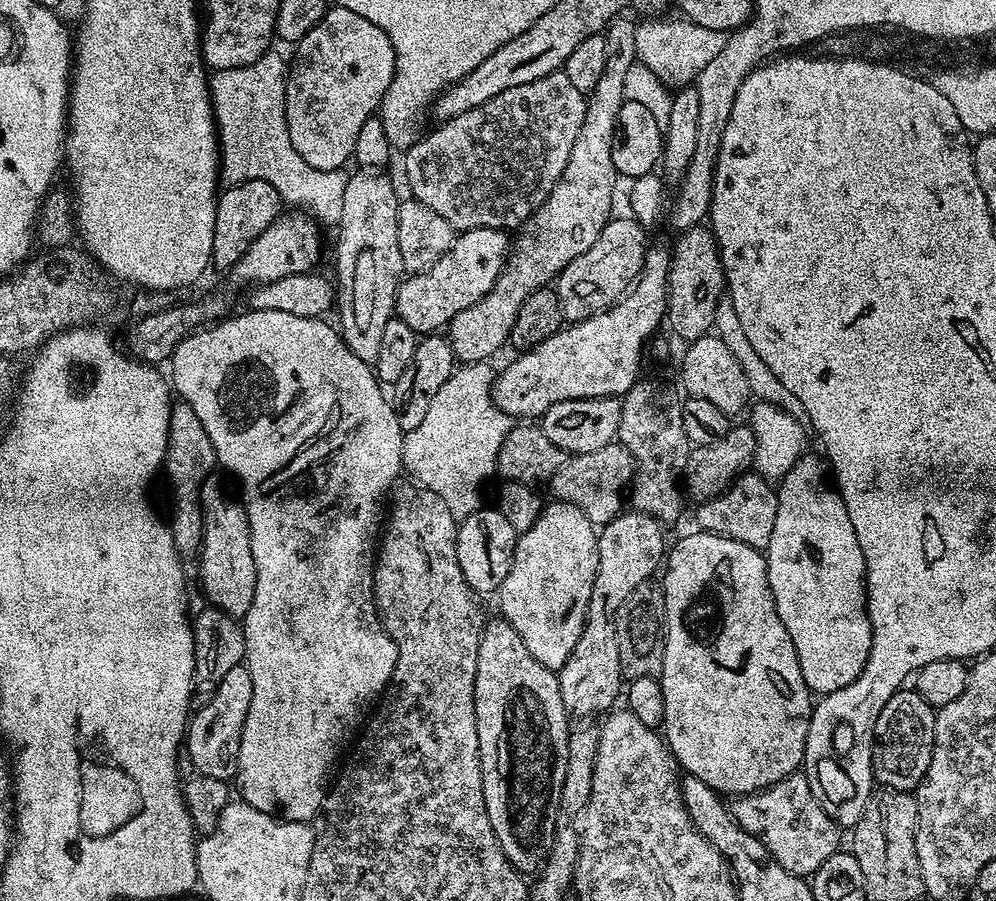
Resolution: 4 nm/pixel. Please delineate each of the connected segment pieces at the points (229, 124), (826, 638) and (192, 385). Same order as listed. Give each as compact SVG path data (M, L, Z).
M275 50L265 52L257 60L250 62L250 66L238 66L211 73L210 99L220 150L220 176L223 183L228 186L241 184L247 180L270 182L270 186L278 190L280 199L285 205L297 206L321 225L336 226L342 218L342 198L346 194L348 176L340 170L335 172L314 170L314 166L306 163L298 154L298 150L294 150L284 113L284 81L288 79L288 73L286 60L284 64L283 58Z
M805 454L779 481L776 493L778 515L774 517L774 530L770 533L770 546L766 549L770 590L774 594L778 618L782 618L782 626L786 626L790 642L794 642L806 686L820 696L842 690L842 686L850 686L850 682L862 674L872 641L862 546L858 546L858 534L854 534L854 525L850 523L850 514L846 514L840 493L831 483L824 484L824 472L826 476L823 455Z
M244 310L241 316L232 314L211 326L188 333L188 337L174 350L170 361L171 387L175 395L177 392L180 395L177 397L188 404L190 410L194 410L198 422L202 422L206 435L210 438L210 446L214 446L217 465L221 469L224 467L240 483L238 496L245 514L248 515L250 526L256 585L254 602L250 602L250 610L242 618L242 623L244 660L254 682L254 698L250 698L250 714L246 714L236 763L234 780L235 783L240 783L238 796L245 804L254 806L254 810L279 816L281 820L305 822L311 821L324 805L330 777L342 753L349 747L362 721L388 687L398 658L398 650L390 634L382 626L380 615L376 613L376 599L372 597L372 570L378 551L378 537L382 532L382 521L386 516L386 501L397 483L396 475L401 475L402 472L405 432L398 426L396 409L392 407L385 389L377 380L373 365L362 362L362 358L358 358L358 354L354 354L354 350L346 346L339 331L333 325L331 328L328 322L324 318L297 318L295 314L281 314L279 310Z

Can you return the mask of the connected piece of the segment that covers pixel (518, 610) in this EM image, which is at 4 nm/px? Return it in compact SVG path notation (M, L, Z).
M561 500L545 503L541 514L528 530L516 537L516 549L510 574L498 589L499 615L518 630L526 650L542 666L559 670L570 658L584 623L598 570L598 528L578 510L578 506Z

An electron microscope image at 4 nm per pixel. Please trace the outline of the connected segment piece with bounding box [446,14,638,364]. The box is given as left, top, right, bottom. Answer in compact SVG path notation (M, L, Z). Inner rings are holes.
M624 14L617 16L603 33L606 67L602 70L598 86L587 93L586 118L582 118L582 130L578 130L574 150L570 150L570 162L566 162L562 178L558 178L546 202L532 215L524 230L528 232L521 231L517 240L515 237L490 294L474 302L474 306L466 306L462 314L454 314L448 324L446 339L457 361L464 364L491 361L491 356L504 343L509 343L514 318L518 318L522 302L526 302L526 298L540 288L551 285L562 269L578 258L578 254L586 254L586 250L598 242L598 234L602 234L608 221L613 219L612 199L616 196L618 173L612 157L612 143L618 110L622 110L625 102L624 83L632 67L638 63L635 46L638 24L628 18Z

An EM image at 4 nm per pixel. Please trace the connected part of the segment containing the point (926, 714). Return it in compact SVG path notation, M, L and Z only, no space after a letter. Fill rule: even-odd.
M901 690L882 706L874 726L872 747L872 775L881 789L893 792L912 792L919 788L930 766L934 750L934 709L915 690Z

